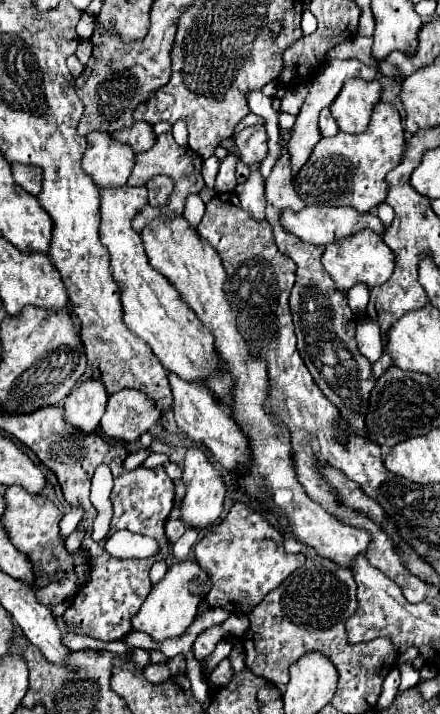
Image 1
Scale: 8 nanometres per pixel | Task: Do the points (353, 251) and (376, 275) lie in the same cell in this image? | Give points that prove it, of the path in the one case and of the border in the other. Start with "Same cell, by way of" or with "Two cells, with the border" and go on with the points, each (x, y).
Same cell, by way of (377, 265)

